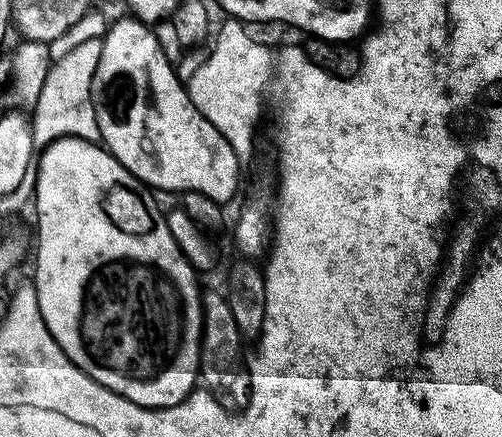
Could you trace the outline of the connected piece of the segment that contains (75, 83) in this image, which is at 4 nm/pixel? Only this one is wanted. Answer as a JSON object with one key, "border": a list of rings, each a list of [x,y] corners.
{"border":[[[103,39],[88,40],[77,48],[72,48],[68,56],[51,65],[44,84],[38,88],[38,98],[32,104],[34,118],[29,123],[34,145],[45,148],[57,138],[83,138],[85,142],[102,142],[102,133],[94,118],[94,74],[100,65]]]}

